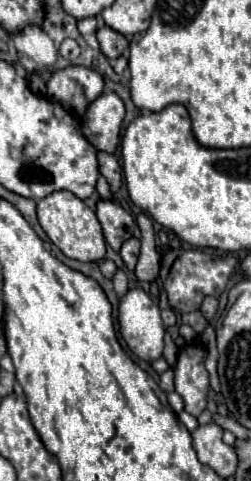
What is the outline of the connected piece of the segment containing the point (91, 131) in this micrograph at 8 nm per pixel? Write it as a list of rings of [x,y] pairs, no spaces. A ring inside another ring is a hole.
[[[103,93],[87,109],[83,119],[83,133],[97,151],[113,153],[119,145],[123,117],[123,101],[115,93]]]

